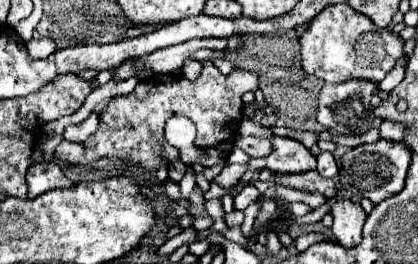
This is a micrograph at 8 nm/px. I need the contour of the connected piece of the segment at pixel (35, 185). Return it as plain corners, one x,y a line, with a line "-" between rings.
45,162
33,164
27,170
25,178
29,186
29,194
27,194
29,198
35,198
53,188
71,188
73,186
73,182
61,172
57,164
45,164

